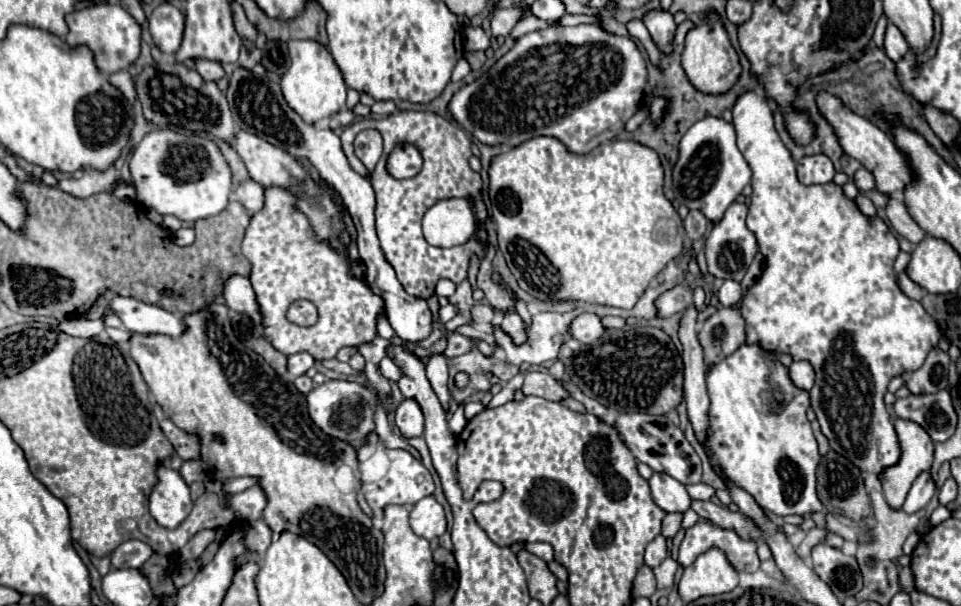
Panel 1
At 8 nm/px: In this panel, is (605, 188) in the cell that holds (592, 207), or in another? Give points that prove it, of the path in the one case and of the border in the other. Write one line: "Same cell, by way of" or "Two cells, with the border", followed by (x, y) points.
Same cell, by way of (594, 202)

